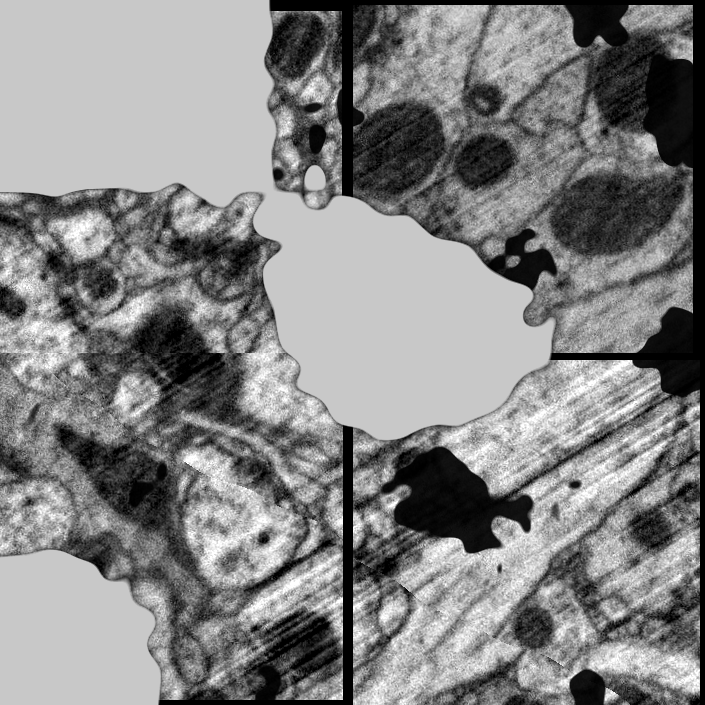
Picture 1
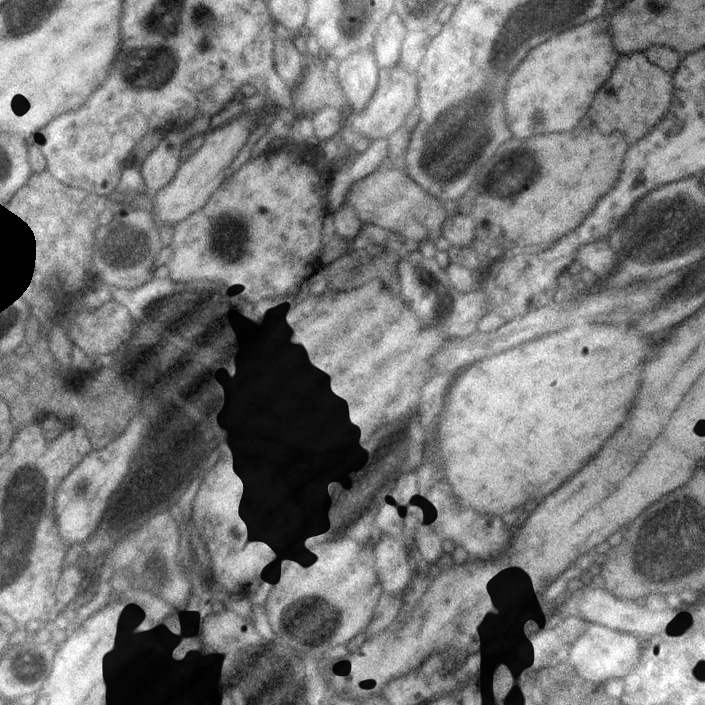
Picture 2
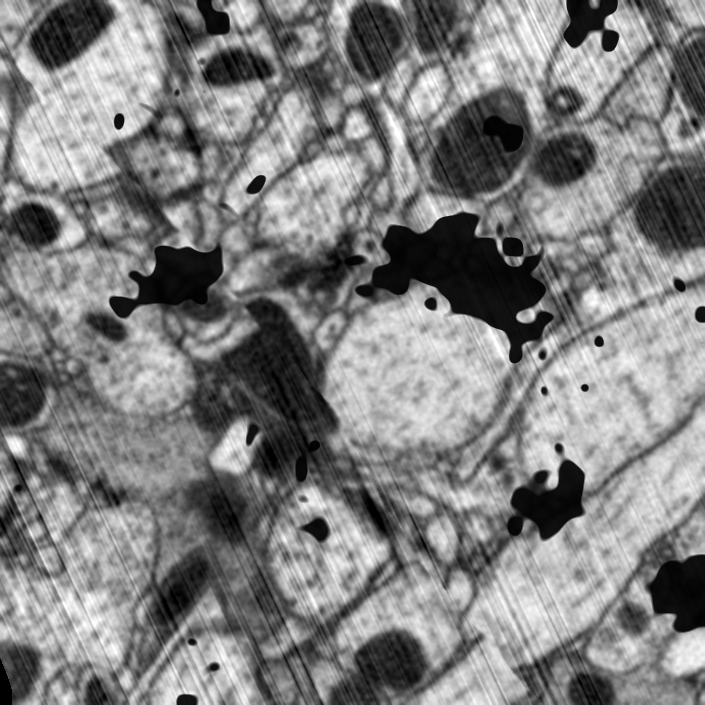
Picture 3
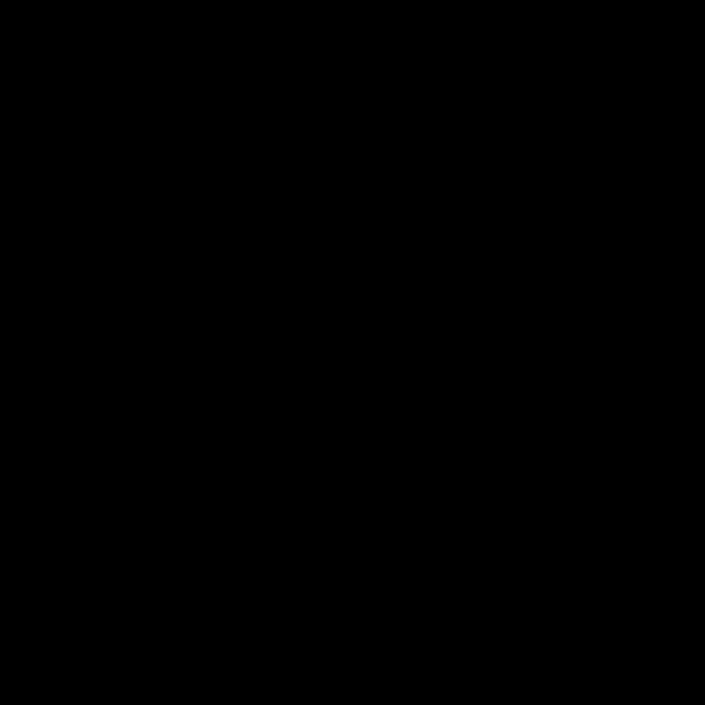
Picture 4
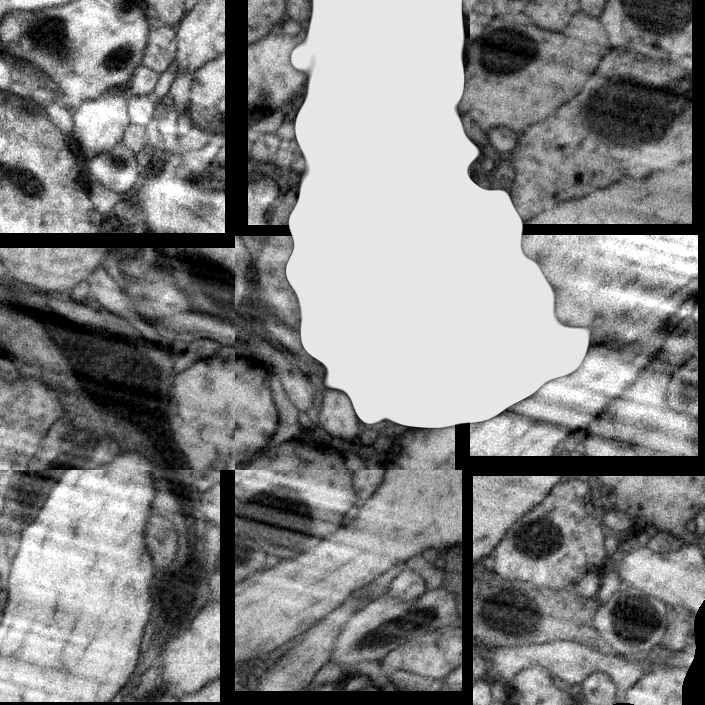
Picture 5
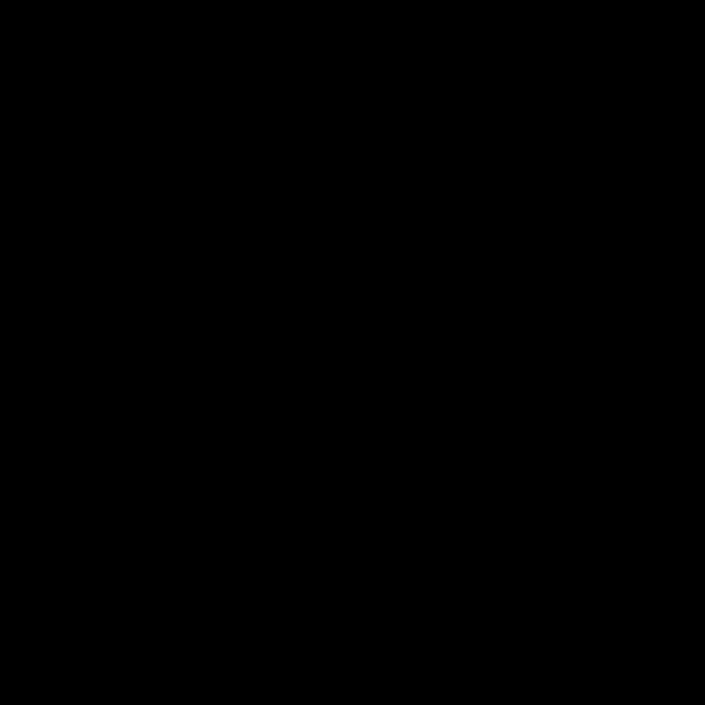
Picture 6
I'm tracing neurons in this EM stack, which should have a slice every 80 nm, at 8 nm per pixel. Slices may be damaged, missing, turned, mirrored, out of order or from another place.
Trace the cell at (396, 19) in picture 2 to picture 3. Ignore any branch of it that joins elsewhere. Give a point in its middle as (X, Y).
(403, 72)

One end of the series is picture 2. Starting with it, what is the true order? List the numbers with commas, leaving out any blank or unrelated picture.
2, 3, 1, 5

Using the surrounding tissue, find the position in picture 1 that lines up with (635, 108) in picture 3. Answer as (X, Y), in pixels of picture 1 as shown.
(548, 116)

